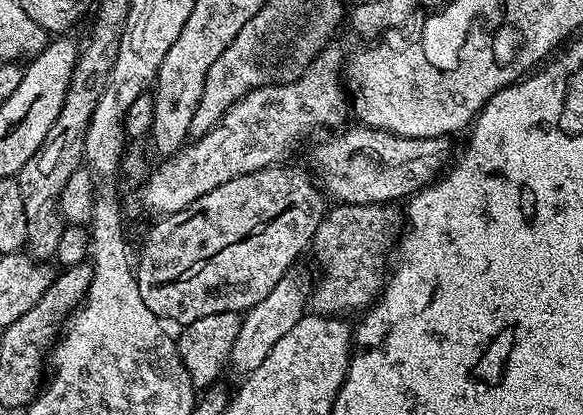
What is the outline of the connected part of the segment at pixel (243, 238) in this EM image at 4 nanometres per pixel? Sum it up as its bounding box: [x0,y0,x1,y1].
[136,164,328,327]

